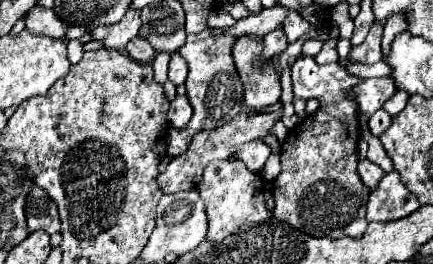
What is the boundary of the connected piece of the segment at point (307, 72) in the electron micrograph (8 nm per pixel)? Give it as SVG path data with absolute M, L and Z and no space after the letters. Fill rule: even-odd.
M299 58L293 66L293 94L295 98L317 98L321 102L319 110L307 116L297 128L293 128L287 140L281 146L281 174L275 178L273 198L275 198L275 218L291 224L293 228L317 236L317 238L361 238L367 228L365 206L369 198L369 188L361 182L357 174L357 142L359 142L359 122L357 122L357 102L347 94L349 88L359 84L361 80L347 74L343 66L337 62L319 66L313 58Z

